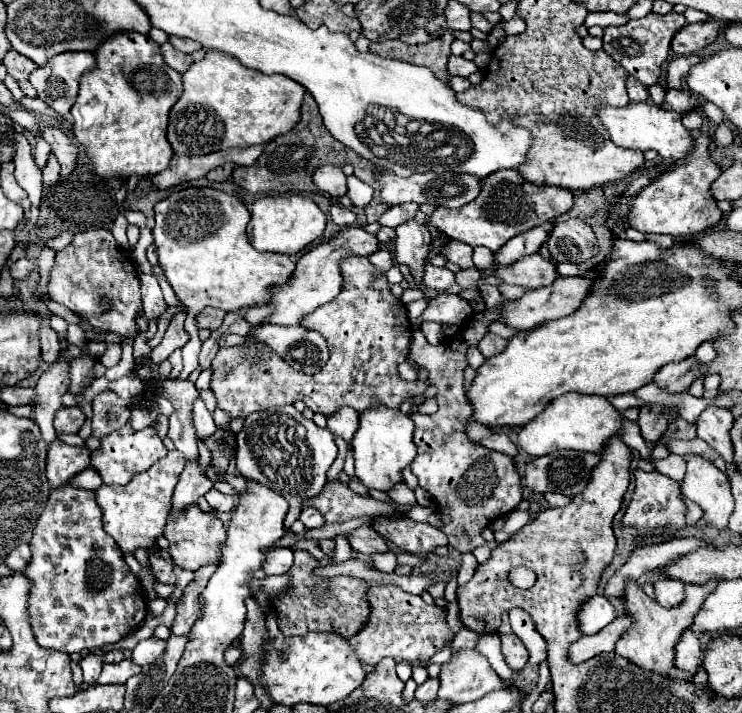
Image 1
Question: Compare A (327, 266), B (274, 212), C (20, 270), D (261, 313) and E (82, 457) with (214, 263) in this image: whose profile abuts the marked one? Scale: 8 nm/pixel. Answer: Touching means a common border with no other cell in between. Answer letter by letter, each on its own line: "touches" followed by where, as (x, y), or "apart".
A: touches (285, 281)
B: touches (259, 249)
C: apart
D: touches (259, 306)
E: apart

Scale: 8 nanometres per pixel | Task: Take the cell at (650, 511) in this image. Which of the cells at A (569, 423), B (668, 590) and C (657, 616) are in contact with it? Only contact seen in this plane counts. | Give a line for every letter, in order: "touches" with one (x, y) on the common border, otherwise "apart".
A: apart
B: apart
C: apart

